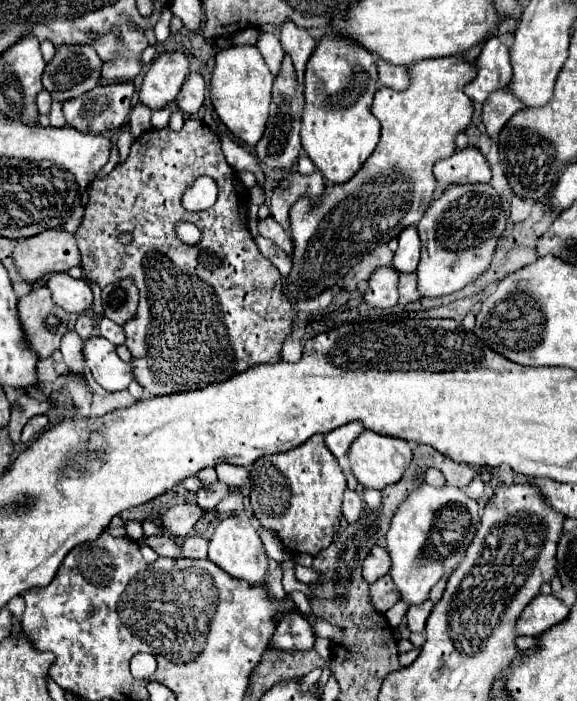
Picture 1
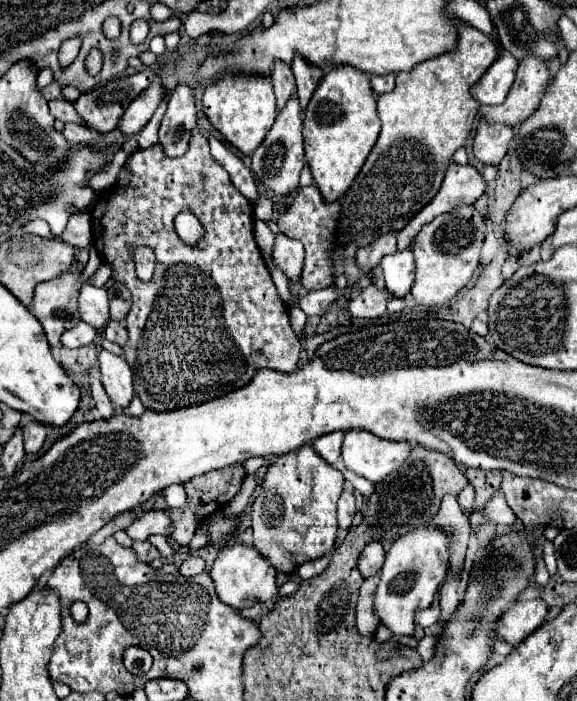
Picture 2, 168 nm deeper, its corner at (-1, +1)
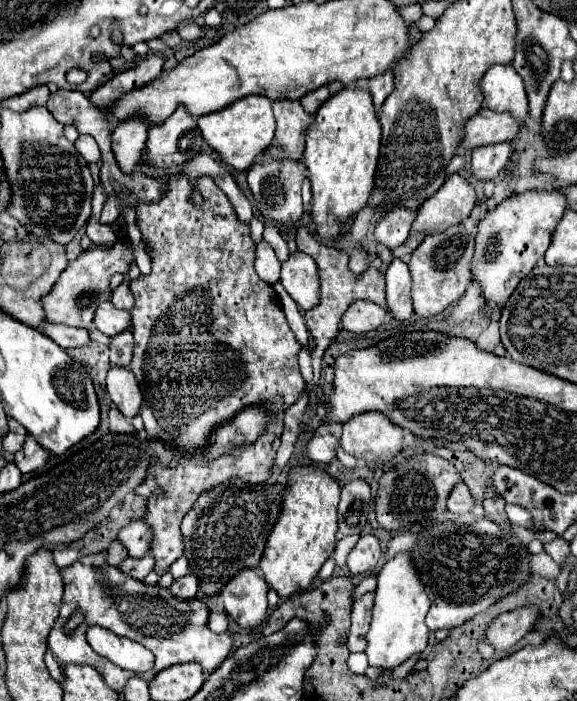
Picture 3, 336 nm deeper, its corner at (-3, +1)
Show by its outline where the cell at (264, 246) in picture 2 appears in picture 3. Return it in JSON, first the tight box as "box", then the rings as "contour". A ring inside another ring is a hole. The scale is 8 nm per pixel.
{"box":[256,239,280,285],"contour":[[[266,239],[256,243],[256,273],[262,281],[270,285],[274,285],[280,279],[280,261]]]}

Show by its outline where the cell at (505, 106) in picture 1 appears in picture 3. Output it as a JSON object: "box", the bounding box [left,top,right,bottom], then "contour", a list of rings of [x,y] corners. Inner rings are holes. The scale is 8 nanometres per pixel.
{"box":[472,141,512,181],"contour":[[[508,141],[494,143],[488,147],[476,147],[472,151],[472,173],[482,181],[494,179],[506,167],[510,155],[512,155],[512,145]]]}

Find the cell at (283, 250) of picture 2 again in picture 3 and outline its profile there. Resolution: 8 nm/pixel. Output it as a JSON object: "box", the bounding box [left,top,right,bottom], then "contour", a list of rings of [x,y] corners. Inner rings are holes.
{"box":[280,251,318,311],"contour":[[[302,251],[290,253],[282,263],[280,281],[300,309],[308,311],[318,305],[318,267],[310,255]]]}

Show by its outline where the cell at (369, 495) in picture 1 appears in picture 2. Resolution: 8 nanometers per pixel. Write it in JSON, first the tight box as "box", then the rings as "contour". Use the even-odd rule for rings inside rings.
{"box":[342,469,374,497],"contour":[[[342,469],[342,475],[344,475],[344,479],[350,481],[352,487],[354,487],[356,491],[360,491],[364,497],[370,497],[370,495],[372,495],[372,491],[374,491],[374,483],[370,483],[368,479],[356,475],[356,473],[350,471],[350,469]]]}

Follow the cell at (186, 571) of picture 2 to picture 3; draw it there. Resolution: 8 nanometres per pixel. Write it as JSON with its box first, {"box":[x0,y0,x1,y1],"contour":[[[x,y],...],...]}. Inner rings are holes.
{"box":[170,575,198,599],"contour":[[[184,575],[180,579],[174,579],[170,589],[172,589],[172,593],[176,597],[190,599],[190,597],[194,597],[198,593],[198,579],[196,579],[196,575]]]}

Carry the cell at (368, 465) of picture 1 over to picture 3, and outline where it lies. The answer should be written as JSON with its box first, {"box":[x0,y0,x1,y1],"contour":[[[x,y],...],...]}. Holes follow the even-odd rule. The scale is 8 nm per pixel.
{"box":[340,413,404,467],"contour":[[[362,413],[344,423],[340,445],[346,453],[354,455],[356,459],[362,459],[366,467],[378,467],[398,459],[404,449],[404,431],[398,425],[390,423],[382,413]]]}

